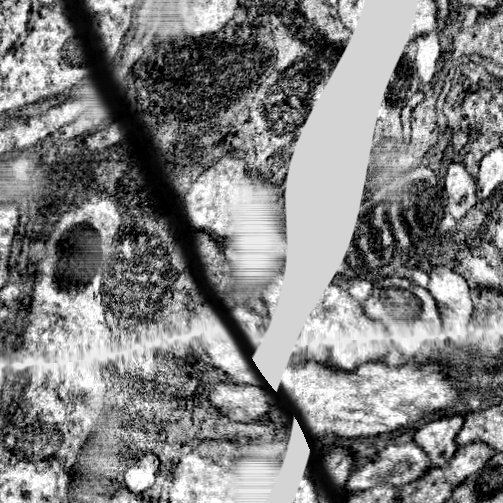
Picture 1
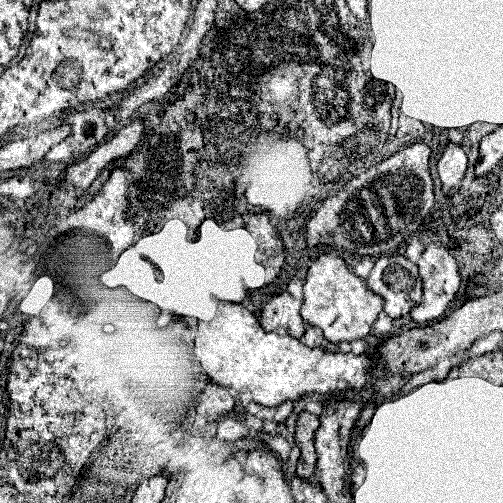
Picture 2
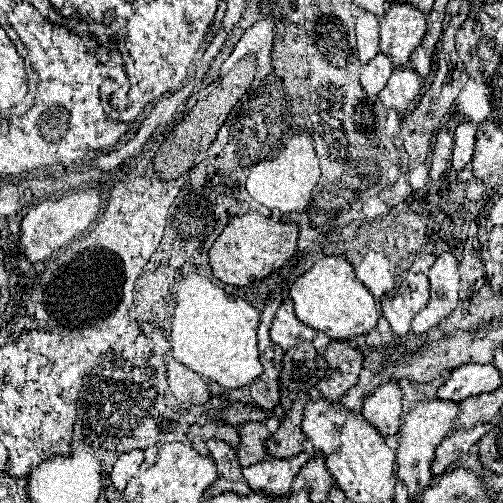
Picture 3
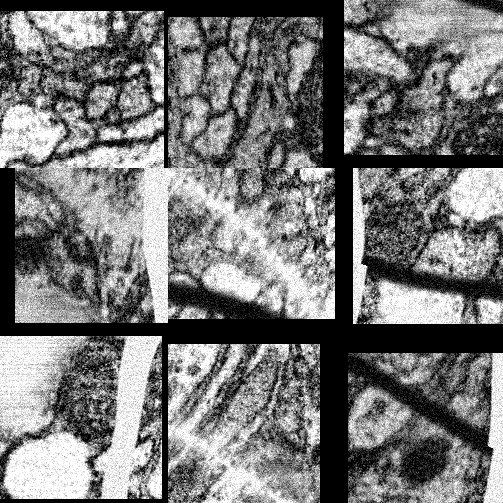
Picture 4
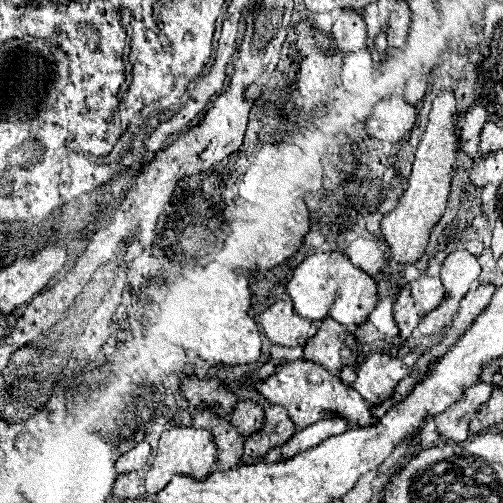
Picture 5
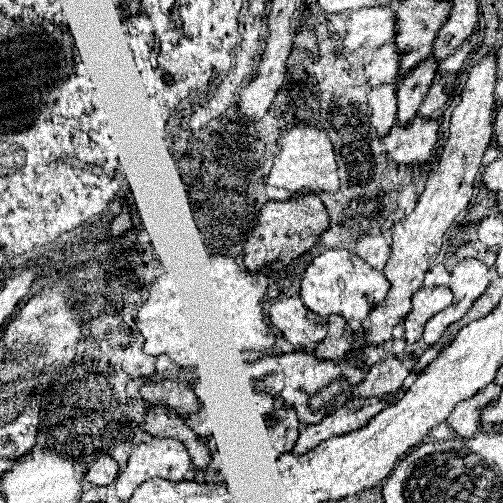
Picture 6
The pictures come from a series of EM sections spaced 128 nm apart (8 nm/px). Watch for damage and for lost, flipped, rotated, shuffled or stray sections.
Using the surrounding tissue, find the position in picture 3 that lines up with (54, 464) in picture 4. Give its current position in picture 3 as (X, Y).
(71, 473)

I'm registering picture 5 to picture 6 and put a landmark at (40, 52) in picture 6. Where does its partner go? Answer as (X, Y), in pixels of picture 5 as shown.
(55, 50)

